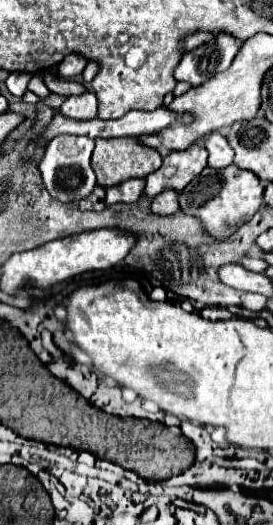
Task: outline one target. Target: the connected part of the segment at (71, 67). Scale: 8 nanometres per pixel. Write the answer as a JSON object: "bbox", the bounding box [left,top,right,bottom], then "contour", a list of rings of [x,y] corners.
{"bbox":[58,54,86,80],"contour":[[[72,54],[72,56],[66,56],[66,58],[58,64],[58,74],[68,80],[68,78],[74,78],[74,76],[80,76],[82,70],[84,70],[84,66],[86,66],[86,60],[84,60],[82,56]]]}

